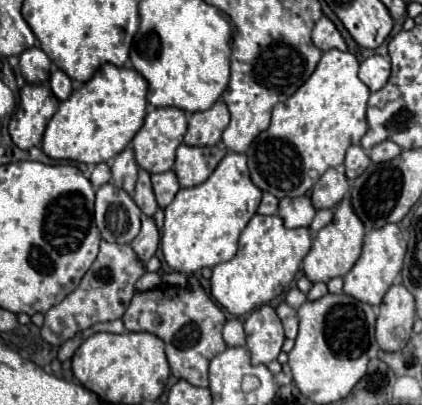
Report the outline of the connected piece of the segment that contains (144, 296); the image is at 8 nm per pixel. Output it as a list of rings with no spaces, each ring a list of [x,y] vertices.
[[[189,277],[185,287],[165,287],[135,291],[125,315],[123,325],[127,331],[147,331],[163,339],[165,355],[171,367],[171,373],[177,379],[185,379],[191,385],[207,387],[207,367],[209,361],[227,349],[221,329],[225,325],[223,311],[215,305],[215,301],[205,293],[199,279]]]

